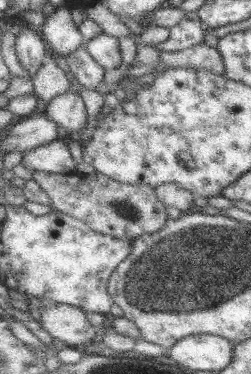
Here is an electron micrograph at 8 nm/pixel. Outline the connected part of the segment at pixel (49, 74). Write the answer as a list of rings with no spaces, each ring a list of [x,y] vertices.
[[[50,52],[44,61],[43,67],[32,78],[32,81],[34,92],[47,103],[73,89],[73,83],[68,80],[66,72],[58,67],[54,54],[50,55]]]

